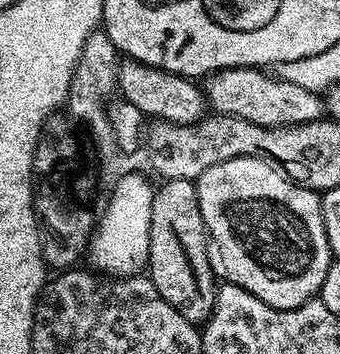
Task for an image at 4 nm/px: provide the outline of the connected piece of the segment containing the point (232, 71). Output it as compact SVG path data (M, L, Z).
M226 67L223 71L216 71L204 83L206 102L219 115L240 117L244 121L252 121L252 125L265 127L295 127L301 123L308 123L323 118L324 99L317 91L309 91L301 85L292 85L292 81L279 79L277 74L267 73L257 67Z

